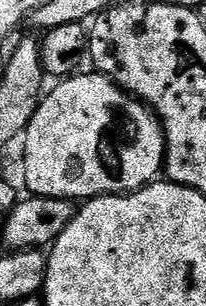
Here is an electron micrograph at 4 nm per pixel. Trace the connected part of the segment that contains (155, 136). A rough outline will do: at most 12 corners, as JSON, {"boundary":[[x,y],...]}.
{"boundary":[[107,76],[40,99],[32,196],[130,194],[164,171],[163,125]]}

